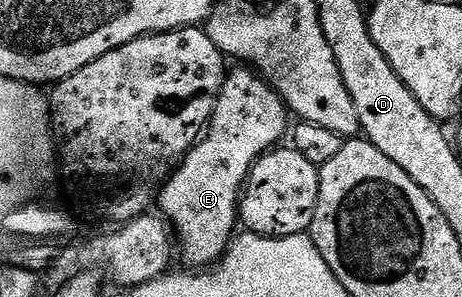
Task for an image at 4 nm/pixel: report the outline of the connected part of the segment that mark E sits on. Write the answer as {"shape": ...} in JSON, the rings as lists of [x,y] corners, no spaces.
{"shape":[[[235,68],[223,81],[203,136],[172,168],[157,193],[158,212],[173,230],[178,256],[179,253],[183,256],[187,267],[214,266],[226,253],[237,233],[239,199],[247,176],[256,161],[276,148],[289,133],[289,110],[278,93],[254,69]]]}

